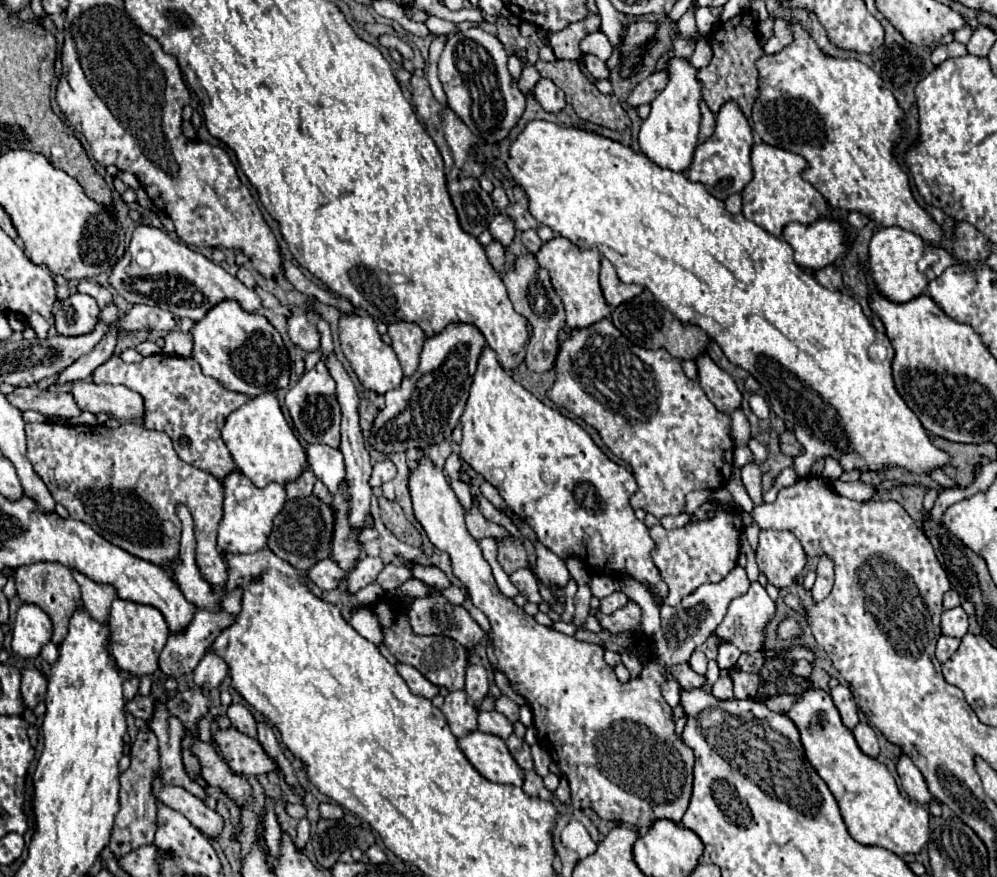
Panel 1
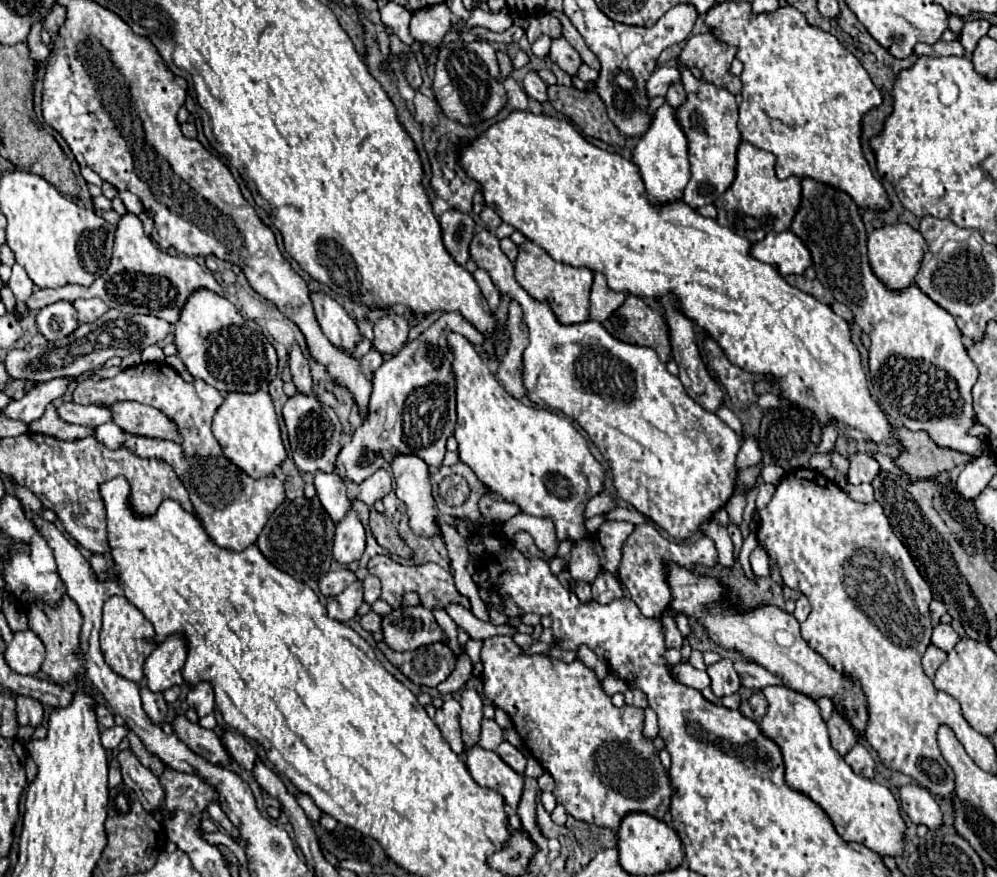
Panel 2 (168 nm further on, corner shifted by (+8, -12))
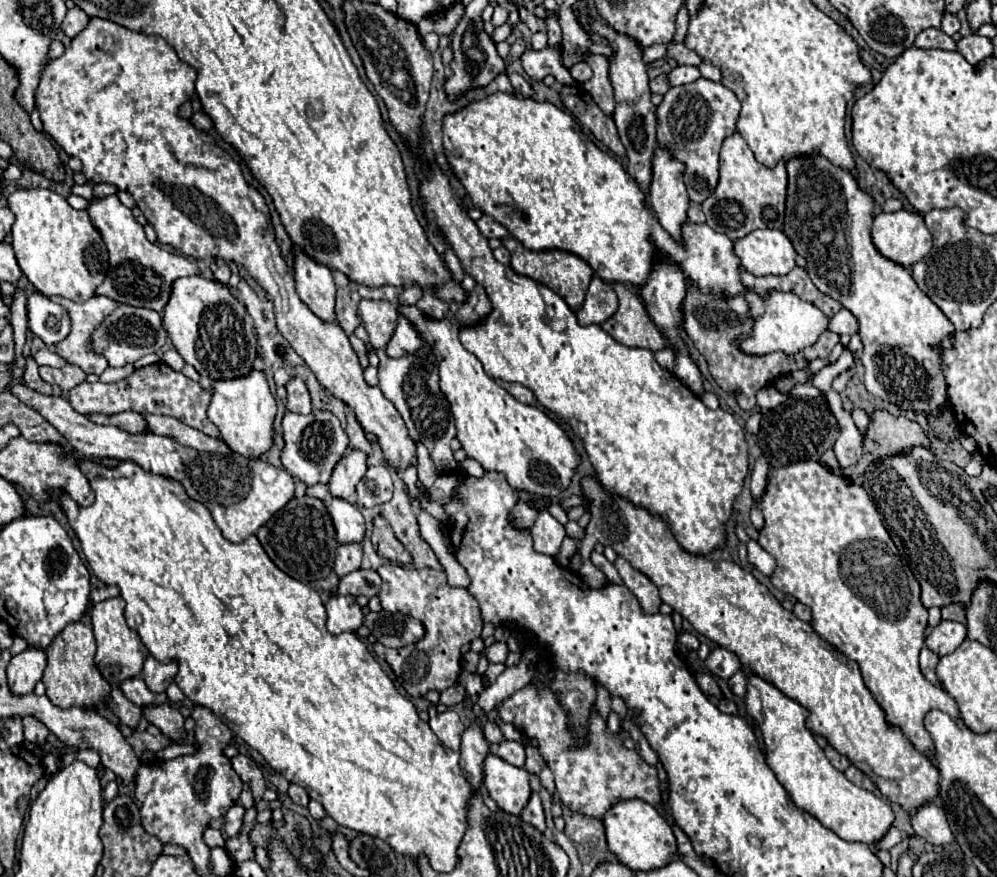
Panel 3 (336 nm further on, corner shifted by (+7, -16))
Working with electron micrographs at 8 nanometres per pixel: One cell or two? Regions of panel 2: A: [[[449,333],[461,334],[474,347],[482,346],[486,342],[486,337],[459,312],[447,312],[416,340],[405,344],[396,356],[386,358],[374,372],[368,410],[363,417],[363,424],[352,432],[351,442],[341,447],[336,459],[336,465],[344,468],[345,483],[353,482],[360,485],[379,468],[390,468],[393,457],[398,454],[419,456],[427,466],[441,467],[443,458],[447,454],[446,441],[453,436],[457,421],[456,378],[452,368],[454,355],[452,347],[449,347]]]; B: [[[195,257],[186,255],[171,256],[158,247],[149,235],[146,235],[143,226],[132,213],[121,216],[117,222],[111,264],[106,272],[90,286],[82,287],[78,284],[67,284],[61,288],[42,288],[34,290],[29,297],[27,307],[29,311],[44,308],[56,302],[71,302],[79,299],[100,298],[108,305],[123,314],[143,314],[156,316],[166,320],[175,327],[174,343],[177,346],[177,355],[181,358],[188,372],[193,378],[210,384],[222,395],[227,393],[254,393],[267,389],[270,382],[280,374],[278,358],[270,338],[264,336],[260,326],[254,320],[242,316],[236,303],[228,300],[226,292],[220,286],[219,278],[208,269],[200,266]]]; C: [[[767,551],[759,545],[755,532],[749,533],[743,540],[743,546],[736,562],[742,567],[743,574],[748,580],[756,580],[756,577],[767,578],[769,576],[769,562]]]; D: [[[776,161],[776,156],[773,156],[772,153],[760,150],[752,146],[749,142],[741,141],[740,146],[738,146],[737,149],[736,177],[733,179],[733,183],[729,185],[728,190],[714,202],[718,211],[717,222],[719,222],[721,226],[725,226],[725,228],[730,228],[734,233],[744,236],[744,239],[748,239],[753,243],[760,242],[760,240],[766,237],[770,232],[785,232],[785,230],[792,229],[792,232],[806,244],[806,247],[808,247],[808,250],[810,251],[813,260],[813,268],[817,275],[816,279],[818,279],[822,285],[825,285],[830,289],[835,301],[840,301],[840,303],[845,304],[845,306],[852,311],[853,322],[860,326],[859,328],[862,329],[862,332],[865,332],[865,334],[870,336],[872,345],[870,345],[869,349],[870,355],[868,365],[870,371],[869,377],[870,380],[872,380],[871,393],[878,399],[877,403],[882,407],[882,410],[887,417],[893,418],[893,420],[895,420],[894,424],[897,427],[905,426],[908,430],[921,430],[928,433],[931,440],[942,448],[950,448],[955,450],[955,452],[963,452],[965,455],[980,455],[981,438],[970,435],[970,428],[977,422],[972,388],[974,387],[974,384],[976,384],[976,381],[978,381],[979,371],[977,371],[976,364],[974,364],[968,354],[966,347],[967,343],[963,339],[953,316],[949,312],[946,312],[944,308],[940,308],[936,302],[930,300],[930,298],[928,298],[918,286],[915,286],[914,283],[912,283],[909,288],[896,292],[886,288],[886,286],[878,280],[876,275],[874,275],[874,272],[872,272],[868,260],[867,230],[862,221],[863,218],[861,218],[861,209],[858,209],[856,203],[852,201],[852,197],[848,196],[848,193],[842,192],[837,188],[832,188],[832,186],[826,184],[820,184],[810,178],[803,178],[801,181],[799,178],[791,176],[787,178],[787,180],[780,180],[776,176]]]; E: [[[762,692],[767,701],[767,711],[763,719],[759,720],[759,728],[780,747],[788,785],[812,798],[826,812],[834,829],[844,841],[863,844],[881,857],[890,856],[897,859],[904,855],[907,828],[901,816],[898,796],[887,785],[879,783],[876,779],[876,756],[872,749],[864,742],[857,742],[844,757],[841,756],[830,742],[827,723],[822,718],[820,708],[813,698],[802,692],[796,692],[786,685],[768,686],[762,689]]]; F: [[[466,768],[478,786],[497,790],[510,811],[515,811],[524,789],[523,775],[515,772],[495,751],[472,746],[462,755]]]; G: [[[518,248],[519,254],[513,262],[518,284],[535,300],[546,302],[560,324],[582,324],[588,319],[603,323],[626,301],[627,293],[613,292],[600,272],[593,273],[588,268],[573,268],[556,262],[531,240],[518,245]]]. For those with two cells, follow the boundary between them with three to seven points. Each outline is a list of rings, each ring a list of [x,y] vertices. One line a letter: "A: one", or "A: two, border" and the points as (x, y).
A: one
B: two, border (224, 296), (204, 287), (198, 288), (183, 303), (175, 325)
C: two, border (759, 546), (748, 557), (751, 570), (757, 576)
D: two, border (801, 181), (800, 203), (792, 217), (791, 228)
E: two, border (843, 757), (843, 760), (856, 773), (868, 778), (875, 778)
F: one
G: two, border (593, 273), (589, 295), (589, 318)

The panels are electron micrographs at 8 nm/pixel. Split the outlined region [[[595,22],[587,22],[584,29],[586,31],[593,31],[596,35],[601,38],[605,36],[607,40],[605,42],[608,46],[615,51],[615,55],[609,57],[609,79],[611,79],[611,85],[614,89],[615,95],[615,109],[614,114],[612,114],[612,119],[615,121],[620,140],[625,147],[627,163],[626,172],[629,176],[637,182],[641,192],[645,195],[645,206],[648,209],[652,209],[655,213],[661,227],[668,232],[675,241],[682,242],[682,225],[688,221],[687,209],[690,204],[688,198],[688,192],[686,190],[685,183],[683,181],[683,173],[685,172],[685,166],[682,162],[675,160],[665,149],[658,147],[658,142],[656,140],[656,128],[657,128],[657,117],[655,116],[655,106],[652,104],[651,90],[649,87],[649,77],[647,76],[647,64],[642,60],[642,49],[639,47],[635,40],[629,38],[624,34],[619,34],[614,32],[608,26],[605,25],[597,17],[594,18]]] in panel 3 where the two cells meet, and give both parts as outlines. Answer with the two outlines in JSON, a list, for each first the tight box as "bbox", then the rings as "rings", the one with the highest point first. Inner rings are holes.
[{"bbox":[584,17,658,209],"rings":[[[597,17],[595,22],[587,22],[584,29],[593,31],[601,38],[605,36],[605,42],[615,51],[615,55],[609,57],[609,79],[614,89],[615,109],[612,119],[615,121],[620,140],[625,147],[627,163],[626,172],[637,182],[641,192],[645,195],[645,206],[650,209],[648,200],[650,181],[652,179],[654,152],[658,148],[656,140],[657,117],[655,106],[652,104],[649,77],[647,76],[647,64],[642,60],[642,49],[635,40],[624,34],[614,32]]]},{"bbox":[648,147,690,242],"rings":[[[658,147],[654,152],[652,179],[650,181],[648,200],[650,209],[655,213],[661,227],[668,232],[675,241],[682,242],[682,225],[688,221],[687,209],[690,204],[688,192],[683,181],[685,166],[675,160],[665,149]]]}]

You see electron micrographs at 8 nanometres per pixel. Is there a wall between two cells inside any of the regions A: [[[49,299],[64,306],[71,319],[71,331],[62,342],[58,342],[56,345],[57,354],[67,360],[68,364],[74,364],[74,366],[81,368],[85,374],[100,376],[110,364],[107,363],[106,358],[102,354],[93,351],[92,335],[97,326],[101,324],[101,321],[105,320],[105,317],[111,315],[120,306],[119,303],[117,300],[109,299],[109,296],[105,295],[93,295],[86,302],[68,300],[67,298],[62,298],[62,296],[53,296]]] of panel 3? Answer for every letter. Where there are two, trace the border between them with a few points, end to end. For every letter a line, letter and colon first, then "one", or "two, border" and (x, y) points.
A: one

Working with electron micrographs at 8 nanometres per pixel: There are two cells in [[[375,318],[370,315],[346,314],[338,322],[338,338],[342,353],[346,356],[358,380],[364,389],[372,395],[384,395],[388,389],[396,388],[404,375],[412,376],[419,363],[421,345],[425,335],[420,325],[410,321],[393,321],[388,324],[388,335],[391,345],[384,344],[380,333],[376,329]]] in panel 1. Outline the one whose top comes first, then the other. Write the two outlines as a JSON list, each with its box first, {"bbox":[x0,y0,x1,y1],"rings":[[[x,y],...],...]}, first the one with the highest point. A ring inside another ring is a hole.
[{"bbox":[338,314,404,395],"rings":[[[346,314],[338,322],[338,338],[342,353],[346,356],[364,389],[372,395],[384,395],[388,389],[396,388],[404,376],[398,356],[391,345],[384,344],[376,329],[375,318],[370,315]]]},{"bbox":[387,320,425,376],"rings":[[[404,320],[393,321],[387,329],[391,348],[398,356],[404,375],[412,376],[419,363],[421,345],[425,339],[423,329],[414,322]]]}]

